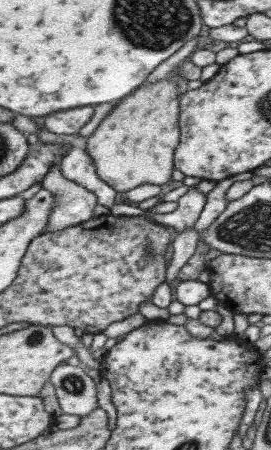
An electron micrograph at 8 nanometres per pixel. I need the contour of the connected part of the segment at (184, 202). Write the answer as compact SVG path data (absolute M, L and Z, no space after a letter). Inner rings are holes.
M195 185L177 199L177 207L173 211L164 214L144 211L141 218L149 218L163 226L173 227L176 232L186 230L197 220L203 207L205 195L194 188Z

